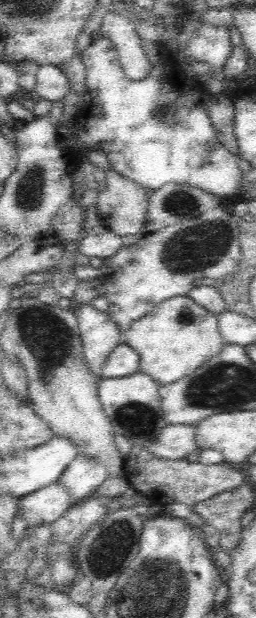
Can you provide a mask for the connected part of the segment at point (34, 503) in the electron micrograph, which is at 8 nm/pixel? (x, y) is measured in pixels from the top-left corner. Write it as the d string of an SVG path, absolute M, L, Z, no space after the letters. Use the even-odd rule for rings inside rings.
M51 484L43 490L35 490L35 494L27 494L19 498L17 514L25 518L27 526L43 526L57 522L69 508L73 506L73 500L65 486Z

